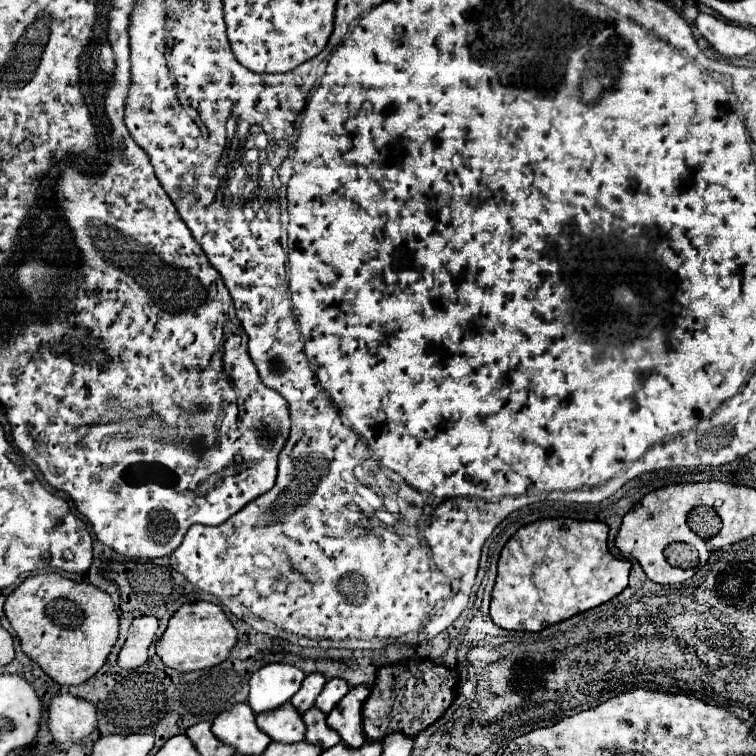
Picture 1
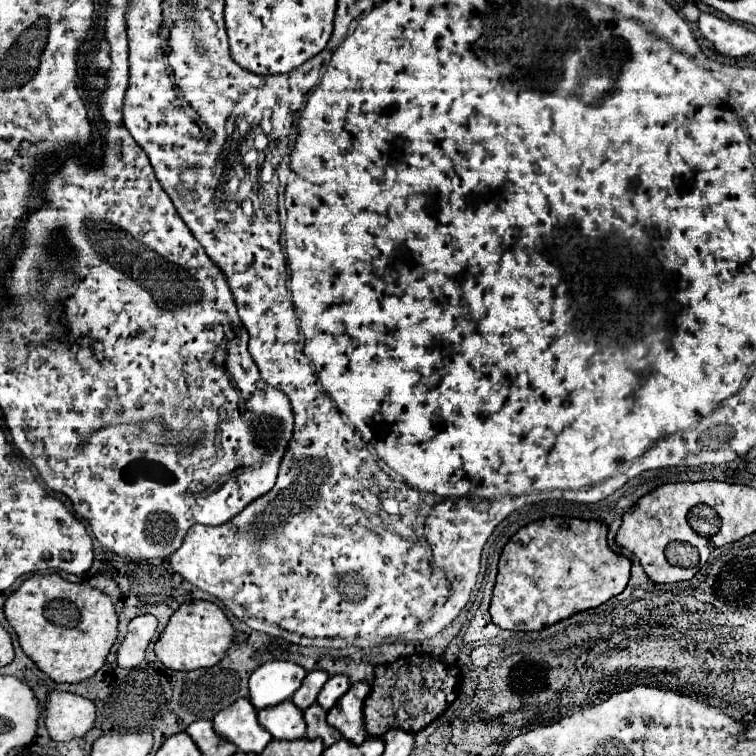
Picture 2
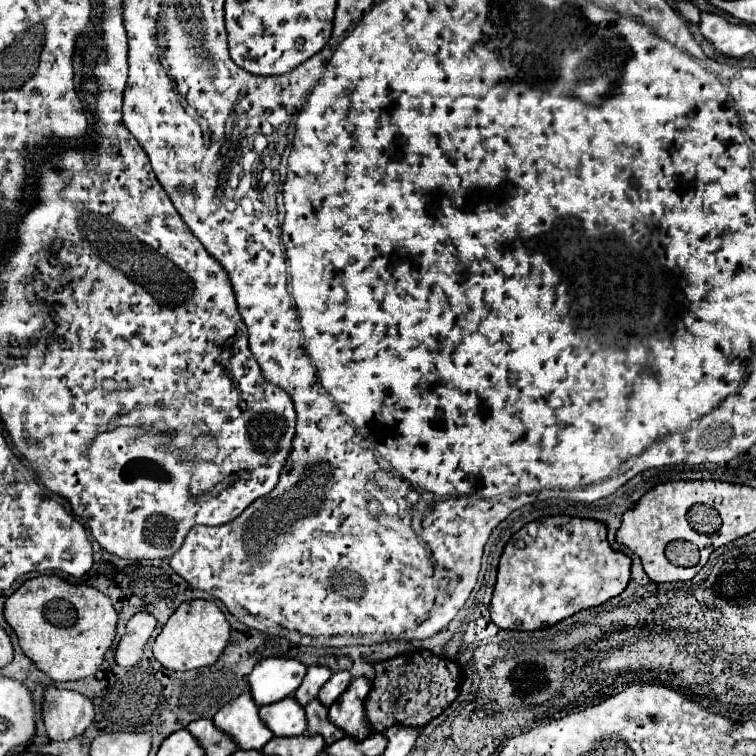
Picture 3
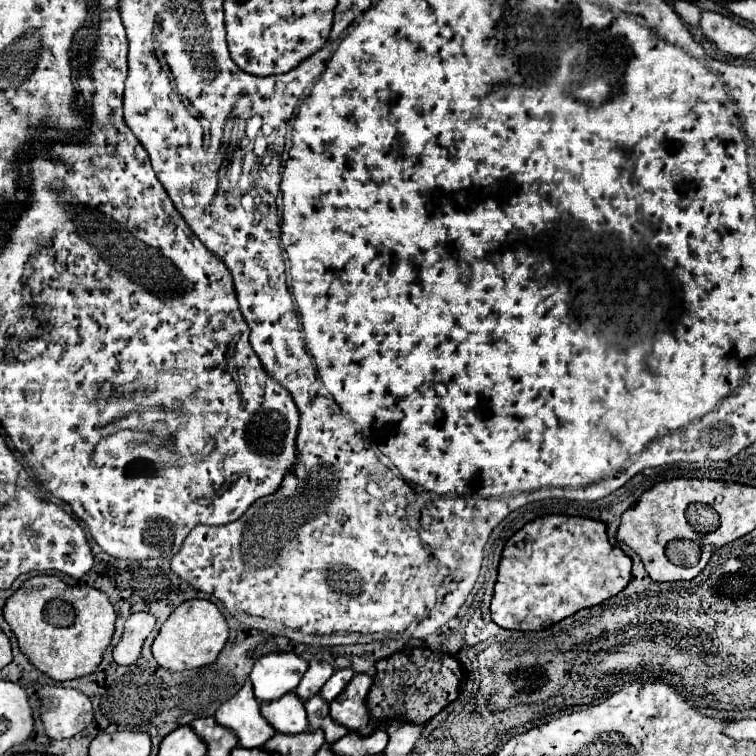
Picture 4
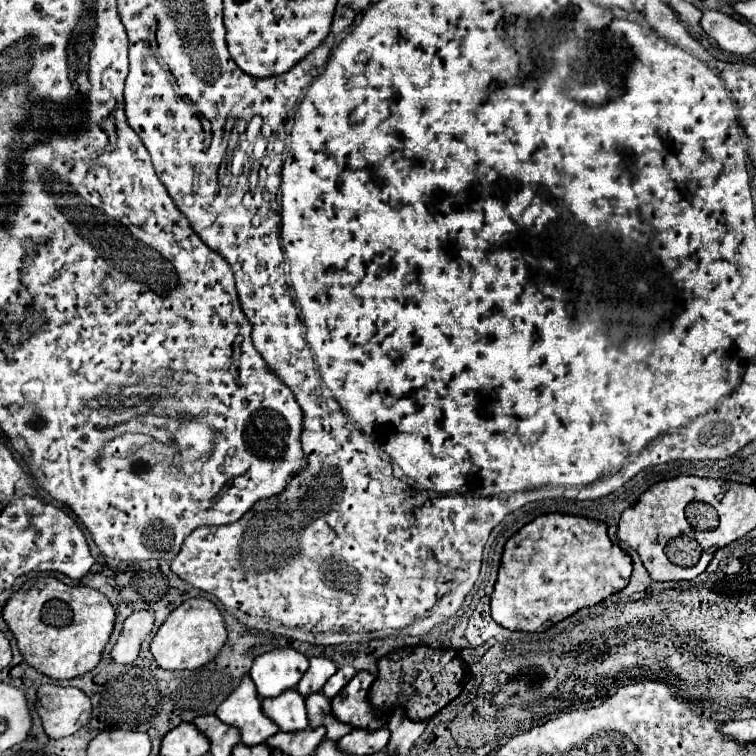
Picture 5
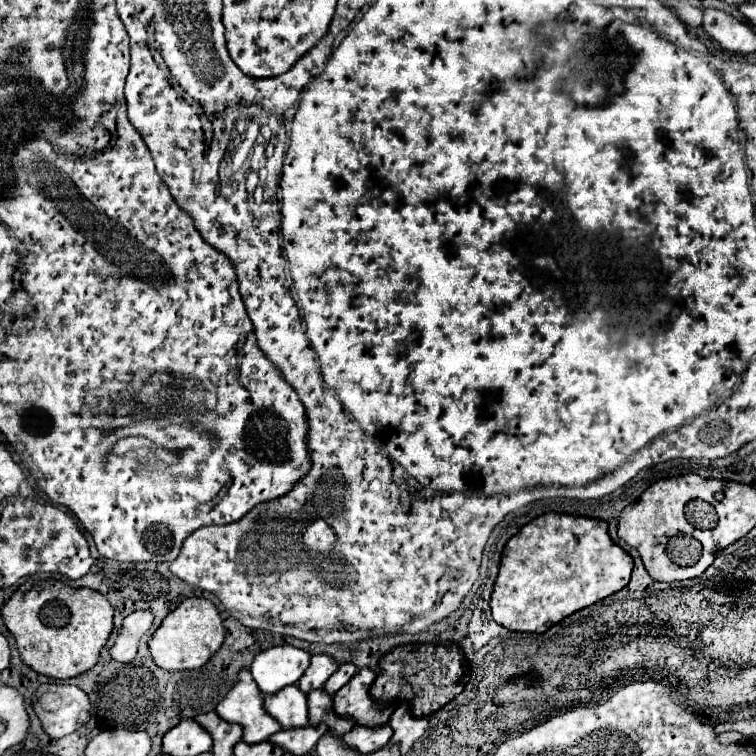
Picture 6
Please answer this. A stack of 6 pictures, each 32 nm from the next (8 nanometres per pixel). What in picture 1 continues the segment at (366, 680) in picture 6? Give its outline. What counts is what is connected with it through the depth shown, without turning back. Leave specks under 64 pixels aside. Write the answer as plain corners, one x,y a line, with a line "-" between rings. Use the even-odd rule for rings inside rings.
350,688
350,692
328,714
328,726
340,734
348,748
360,748
364,744
362,704
368,696
368,688

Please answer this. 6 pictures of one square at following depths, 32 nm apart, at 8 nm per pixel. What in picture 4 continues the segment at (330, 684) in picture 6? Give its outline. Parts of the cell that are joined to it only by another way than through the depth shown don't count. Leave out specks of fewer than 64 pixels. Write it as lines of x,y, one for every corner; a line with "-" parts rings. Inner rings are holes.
350,668
336,670
336,672
332,674
332,678
322,686
320,696
322,696
326,702
332,702
332,700
334,700
334,698
348,686
348,682
352,680
352,676
354,676
354,672
352,672

